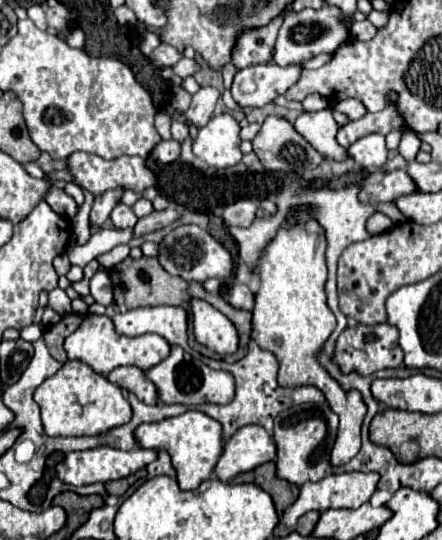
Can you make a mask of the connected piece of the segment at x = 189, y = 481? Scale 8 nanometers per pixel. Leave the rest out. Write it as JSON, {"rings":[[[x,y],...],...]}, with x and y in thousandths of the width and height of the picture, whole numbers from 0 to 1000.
{"rings":[[[428,759],[410,770],[346,785],[319,785],[305,800],[305,811],[324,830],[369,830],[387,841],[400,889],[414,907],[441,907],[455,893],[477,885],[486,856],[495,852],[495,841],[505,841],[505,789],[450,759]]]}

